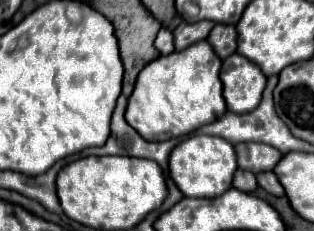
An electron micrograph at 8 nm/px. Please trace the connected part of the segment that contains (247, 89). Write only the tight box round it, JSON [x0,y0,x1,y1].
[220,54,266,112]

